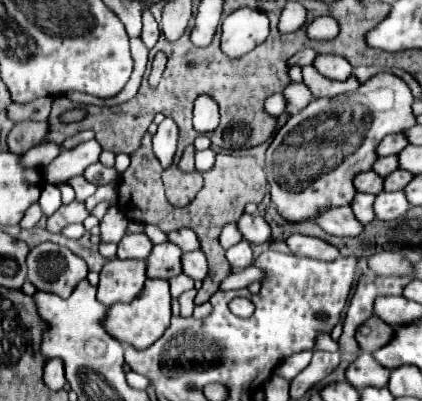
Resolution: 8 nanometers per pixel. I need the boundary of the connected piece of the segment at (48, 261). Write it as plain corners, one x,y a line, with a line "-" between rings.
43,242
29,250
27,280
43,292
67,298
73,288
87,276
87,264
69,248

